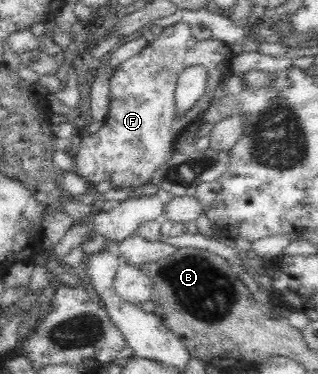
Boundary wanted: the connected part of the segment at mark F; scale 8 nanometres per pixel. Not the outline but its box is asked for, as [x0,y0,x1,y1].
[74,22,234,189]

